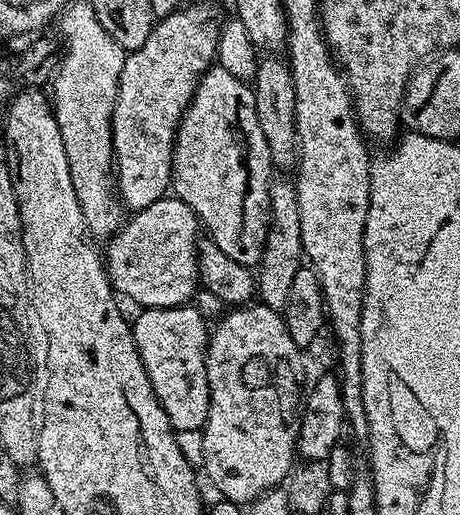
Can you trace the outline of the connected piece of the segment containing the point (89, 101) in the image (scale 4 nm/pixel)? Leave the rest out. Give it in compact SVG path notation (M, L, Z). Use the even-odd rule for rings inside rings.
M93 16L64 17L60 18L61 33L69 44L69 54L62 59L53 77L51 104L63 135L63 147L71 167L71 183L75 183L85 228L94 238L108 239L123 224L123 206L115 196L115 181L111 174L115 169L113 108L127 50L119 47Z

